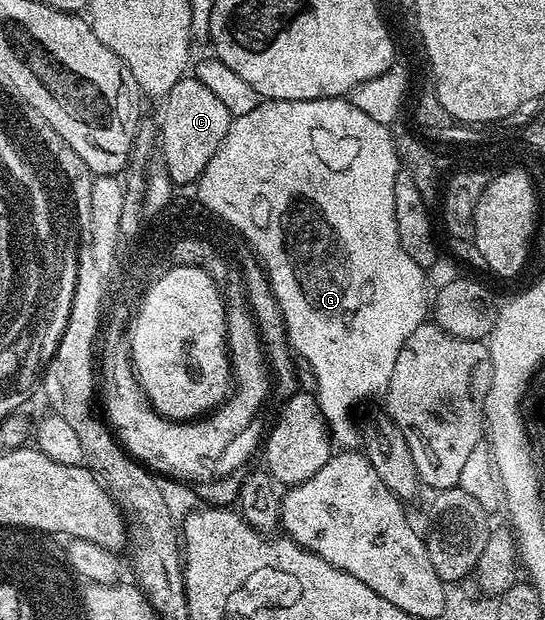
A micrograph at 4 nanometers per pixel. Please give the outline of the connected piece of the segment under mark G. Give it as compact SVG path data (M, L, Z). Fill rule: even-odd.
M344 97L307 99L306 101L269 99L260 101L254 109L250 110L250 113L233 118L224 139L226 144L221 147L220 153L214 154L209 161L208 175L209 177L211 175L212 183L216 186L211 196L216 199L221 198L222 202L219 202L218 210L222 215L227 216L227 223L233 230L238 232L238 223L240 223L240 235L262 239L260 241L262 247L256 251L262 251L262 253L266 251L263 256L266 257L266 262L263 265L270 265L270 270L267 271L268 277L274 277L272 288L284 314L292 350L299 358L310 361L310 369L314 369L314 377L318 377L315 396L324 419L328 422L328 429L333 440L341 448L355 448L358 443L358 426L356 427L355 421L352 420L352 407L358 406L363 399L368 399L371 395L379 396L388 390L390 373L394 373L394 361L398 361L398 349L406 345L406 337L410 337L410 333L414 333L414 329L418 329L418 325L425 323L430 315L430 291L428 295L428 279L424 276L427 275L425 268L418 266L414 257L410 257L410 253L402 249L398 237L398 225L394 217L394 181L396 174L402 170L402 164L396 150L396 143L392 139L392 132L385 124L374 121L374 117L366 117L362 109L358 109ZM280 251L286 251L286 261L280 261L278 257Z

